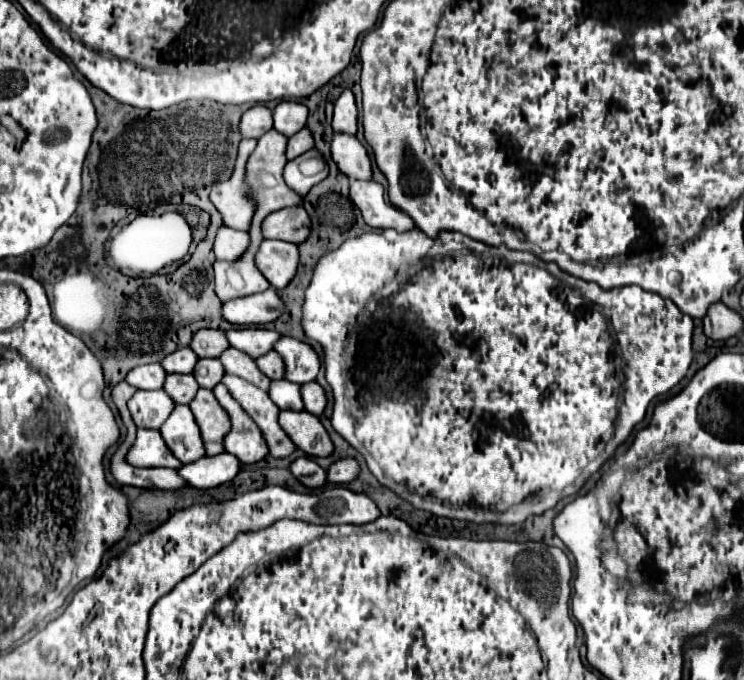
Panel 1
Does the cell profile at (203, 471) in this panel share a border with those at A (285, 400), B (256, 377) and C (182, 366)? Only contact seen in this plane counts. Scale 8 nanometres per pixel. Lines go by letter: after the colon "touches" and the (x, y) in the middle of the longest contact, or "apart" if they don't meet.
A: apart
B: apart
C: apart

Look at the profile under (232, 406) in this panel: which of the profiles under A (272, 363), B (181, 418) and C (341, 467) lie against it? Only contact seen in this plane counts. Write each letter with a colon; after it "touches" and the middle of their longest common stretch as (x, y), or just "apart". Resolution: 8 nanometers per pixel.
A: apart
B: apart
C: apart

